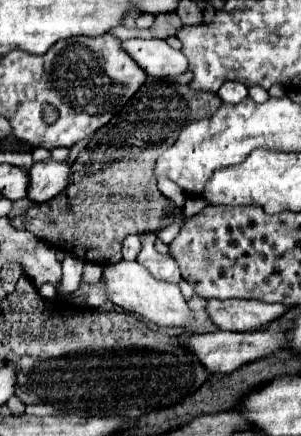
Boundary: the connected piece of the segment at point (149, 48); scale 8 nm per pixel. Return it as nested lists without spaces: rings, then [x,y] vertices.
[[[125,40],[125,50],[133,56],[133,60],[147,70],[149,76],[165,78],[179,76],[187,70],[187,58],[181,50],[171,48],[165,40]]]

